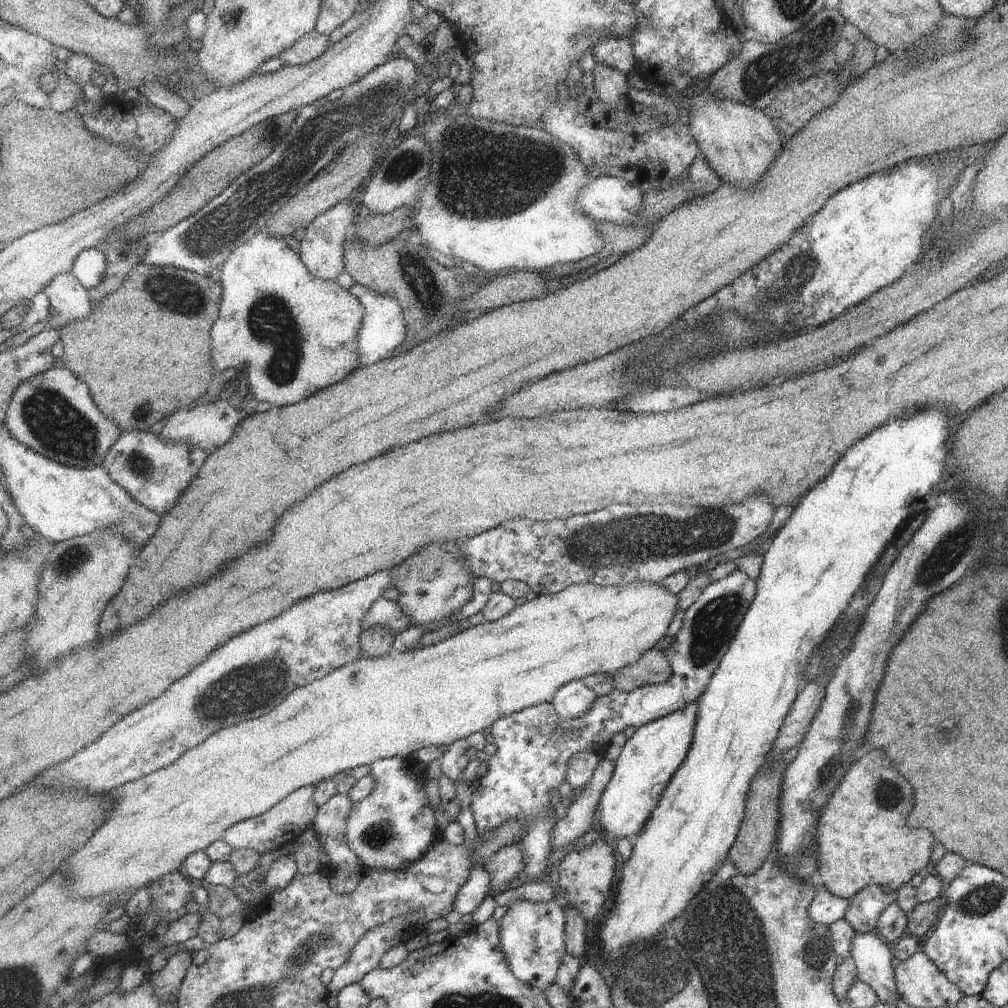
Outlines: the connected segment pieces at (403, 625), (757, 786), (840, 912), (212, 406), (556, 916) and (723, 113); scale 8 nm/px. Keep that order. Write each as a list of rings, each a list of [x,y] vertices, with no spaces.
[[[379,597],[374,605],[363,614],[361,628],[367,630],[377,625],[387,625],[396,635],[407,629],[408,615],[405,615],[401,607],[395,602]]]
[[[788,756],[788,761],[778,761],[777,763],[763,764],[761,768],[752,776],[752,782],[749,785],[747,797],[744,800],[743,818],[740,820],[739,829],[735,841],[732,842],[731,848],[728,850],[727,862],[736,867],[742,875],[752,875],[763,864],[763,861],[772,852],[774,847],[774,838],[776,837],[776,822],[778,821],[778,808],[776,802],[778,800],[778,790],[780,782],[782,781],[782,772],[787,766],[791,758]]]
[[[816,882],[807,914],[813,922],[829,926],[844,918],[847,907],[848,901],[831,894],[821,883]]]
[[[221,399],[210,403],[193,404],[173,413],[162,427],[156,430],[162,439],[171,439],[174,443],[191,443],[196,447],[201,447],[208,454],[213,454],[223,445],[227,445],[232,440],[233,435],[240,424],[251,415],[248,415],[243,410],[239,410],[225,404]]]
[[[556,897],[550,901],[538,903],[529,900],[516,900],[512,905],[507,904],[506,913],[499,921],[501,927],[501,946],[504,947],[504,953],[508,958],[509,966],[513,974],[517,975],[517,978],[545,992],[547,988],[556,982],[558,970],[567,953],[564,903]]]
[[[706,92],[693,97],[694,107],[685,117],[687,129],[700,146],[702,156],[723,183],[748,191],[754,188],[768,170],[784,140],[769,124],[769,118],[753,107],[729,99],[715,99]]]

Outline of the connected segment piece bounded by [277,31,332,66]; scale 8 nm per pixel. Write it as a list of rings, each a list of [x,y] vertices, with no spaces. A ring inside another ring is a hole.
[[[313,31],[300,38],[295,45],[284,50],[277,57],[285,65],[307,64],[311,60],[319,58],[329,48],[329,45],[332,44],[329,44],[327,35]]]

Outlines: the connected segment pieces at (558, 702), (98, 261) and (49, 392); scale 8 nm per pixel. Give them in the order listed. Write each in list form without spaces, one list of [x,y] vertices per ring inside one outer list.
[[[582,680],[571,681],[560,688],[553,704],[558,714],[570,721],[593,709],[599,696],[600,694],[589,688]]]
[[[97,248],[82,250],[73,265],[72,273],[79,282],[96,295],[96,288],[103,284],[107,272],[107,258]]]
[[[65,366],[49,369],[21,383],[10,402],[5,425],[19,442],[31,450],[78,469],[103,466],[108,452],[123,432],[97,406],[90,386]]]

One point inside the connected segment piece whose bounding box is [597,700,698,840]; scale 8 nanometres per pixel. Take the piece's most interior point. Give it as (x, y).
(650, 758)

